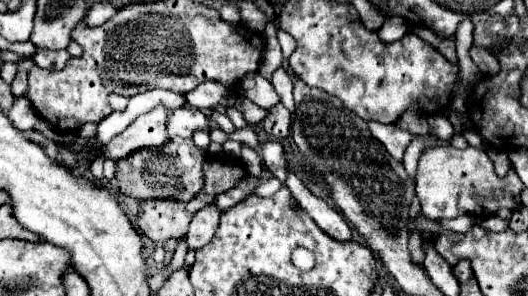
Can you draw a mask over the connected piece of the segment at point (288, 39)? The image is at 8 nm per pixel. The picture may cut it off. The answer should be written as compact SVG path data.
M277 31L277 39L279 39L279 43L281 43L281 49L283 49L283 57L287 59L291 53L293 53L293 49L295 49L295 39L291 37L291 35L287 35L285 31Z

